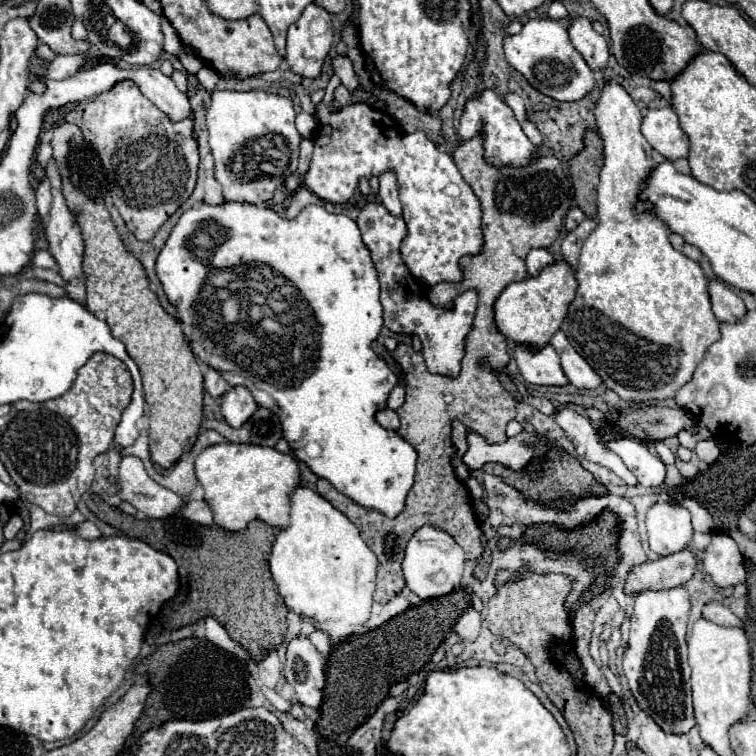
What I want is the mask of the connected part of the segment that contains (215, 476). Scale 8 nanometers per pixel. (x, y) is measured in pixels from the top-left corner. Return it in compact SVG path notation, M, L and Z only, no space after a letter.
M214 444L196 458L196 478L204 488L204 500L212 508L214 522L228 530L244 530L246 522L262 520L274 528L286 528L290 494L298 486L298 462L276 448L254 444Z

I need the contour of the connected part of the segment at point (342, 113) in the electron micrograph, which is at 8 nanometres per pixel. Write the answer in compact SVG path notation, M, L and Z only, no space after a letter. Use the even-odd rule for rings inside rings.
M344 86L336 90L334 106L328 108L320 104L316 114L320 118L320 130L314 142L314 156L310 162L310 170L302 180L296 174L288 176L286 188L294 190L302 182L318 198L326 202L342 204L350 200L360 178L380 176L386 170L396 170L402 212L408 226L408 236L404 238L400 248L406 266L410 268L414 278L418 278L422 284L430 288L440 282L460 282L464 278L464 272L460 272L460 258L472 256L472 252L480 252L480 248L484 248L484 238L480 236L480 200L476 200L476 194L472 192L472 188L468 188L466 180L460 176L460 170L456 168L452 156L446 152L440 152L434 146L434 142L426 138L424 132L398 134L398 126L394 124L394 118L390 114L372 110L366 104L350 102L350 94Z

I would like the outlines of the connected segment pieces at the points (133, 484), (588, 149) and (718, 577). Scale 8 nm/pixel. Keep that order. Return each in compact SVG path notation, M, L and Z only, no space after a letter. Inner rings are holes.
M122 456L118 466L118 496L130 502L136 510L144 512L148 518L166 518L178 512L184 500L172 490L156 484L148 474L140 458Z
M588 130L584 136L584 152L578 152L572 160L568 160L568 170L574 182L574 200L590 218L596 218L596 186L602 164L602 140L598 132Z
M720 530L712 532L712 542L704 550L702 564L704 572L712 578L716 588L728 588L746 582L744 558L738 550L738 544Z

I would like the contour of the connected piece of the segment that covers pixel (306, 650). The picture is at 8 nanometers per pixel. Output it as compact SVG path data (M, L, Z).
M296 638L288 644L284 674L286 674L286 680L290 684L294 684L294 692L296 692L298 702L302 706L318 710L322 704L322 698L324 698L324 662L308 638Z

